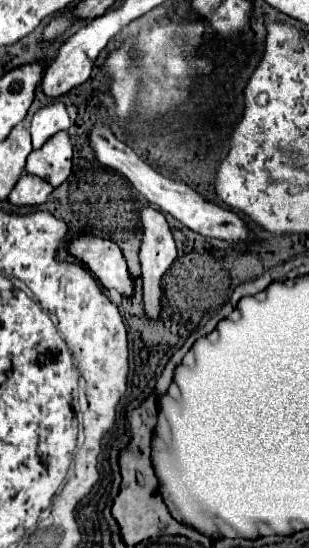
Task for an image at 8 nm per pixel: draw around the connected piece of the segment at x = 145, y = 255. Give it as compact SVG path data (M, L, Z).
M148 202L140 206L140 222L142 222L142 242L140 242L140 266L142 266L142 282L144 282L144 312L150 320L158 320L162 312L162 288L160 280L166 270L176 260L176 242L172 238L172 230L164 218L164 214L152 208Z

